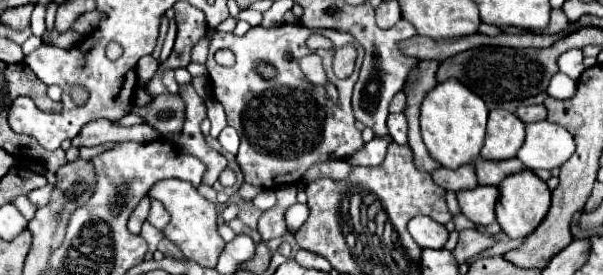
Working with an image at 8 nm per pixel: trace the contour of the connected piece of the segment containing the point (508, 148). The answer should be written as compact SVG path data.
M491 110L487 136L481 148L485 160L513 158L525 140L525 124L509 110Z

